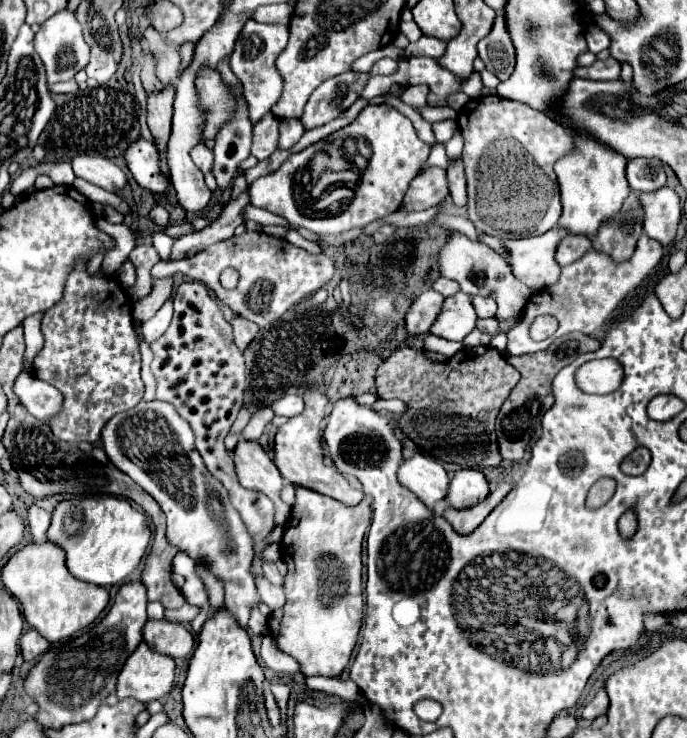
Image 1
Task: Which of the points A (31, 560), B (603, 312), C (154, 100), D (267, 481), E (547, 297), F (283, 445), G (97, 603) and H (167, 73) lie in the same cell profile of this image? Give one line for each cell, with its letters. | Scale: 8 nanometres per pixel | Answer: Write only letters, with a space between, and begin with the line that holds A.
A G
B E
C
D
F
H

